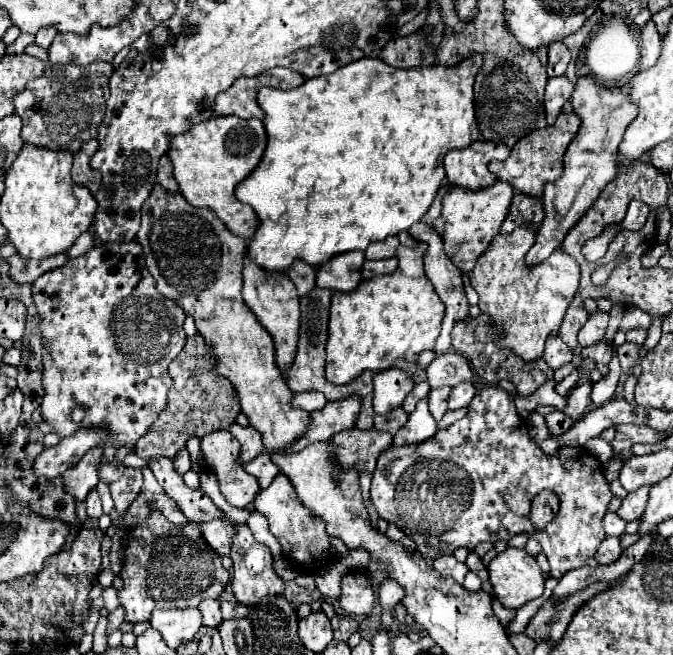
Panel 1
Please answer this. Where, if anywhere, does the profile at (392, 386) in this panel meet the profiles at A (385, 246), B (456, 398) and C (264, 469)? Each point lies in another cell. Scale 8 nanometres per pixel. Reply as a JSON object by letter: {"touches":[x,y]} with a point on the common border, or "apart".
{"A":"apart","B":"apart","C":"apart"}

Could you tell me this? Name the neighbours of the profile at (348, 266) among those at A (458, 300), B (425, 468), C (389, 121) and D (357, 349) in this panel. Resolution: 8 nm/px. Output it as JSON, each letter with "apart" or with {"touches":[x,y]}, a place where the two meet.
{"A":"apart","B":"apart","C":{"touches":[338,255]},"D":{"touches":[348,290]}}

